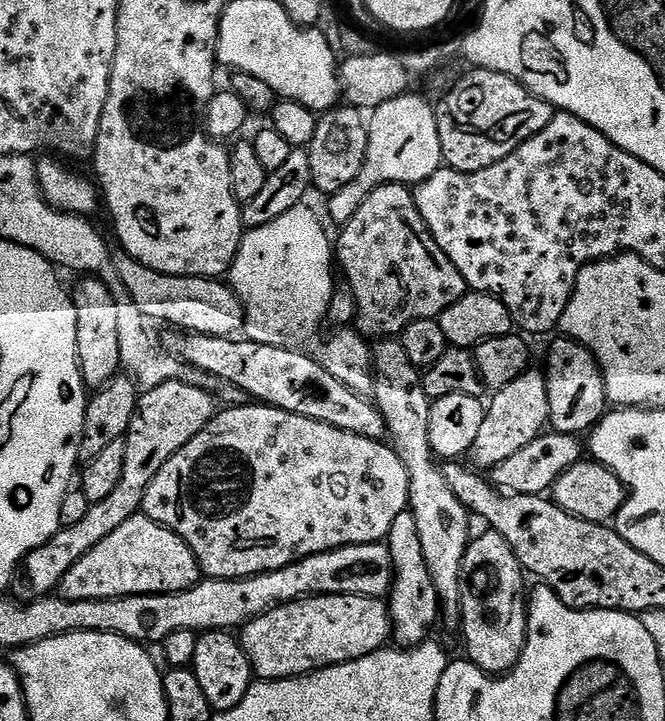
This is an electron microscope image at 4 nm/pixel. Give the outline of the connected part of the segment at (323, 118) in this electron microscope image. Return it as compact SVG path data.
M337 106L323 113L317 119L314 138L307 150L310 158L310 178L315 191L324 192L325 197L333 196L342 186L350 186L366 162L368 145L368 122L365 113L351 106Z

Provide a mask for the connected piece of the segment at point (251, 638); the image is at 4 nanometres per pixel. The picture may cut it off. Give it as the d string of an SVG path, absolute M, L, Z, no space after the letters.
M306 596L277 608L263 612L244 625L238 639L252 663L253 673L262 680L288 680L292 676L305 676L320 668L345 664L366 654L379 652L392 636L392 619L388 605L374 596Z

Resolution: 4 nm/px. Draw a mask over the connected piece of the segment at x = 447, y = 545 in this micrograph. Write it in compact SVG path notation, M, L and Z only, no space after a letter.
M381 339L371 345L371 350L374 369L371 393L374 403L385 420L391 447L395 448L408 471L408 506L418 526L418 538L422 542L426 566L430 566L430 578L434 578L434 586L440 595L443 623L456 626L460 624L460 575L462 558L470 543L470 513L462 506L462 502L458 502L458 498L454 498L454 490L446 486L443 467L434 459L430 444L430 410L433 400L426 394L421 369L412 365L399 339Z

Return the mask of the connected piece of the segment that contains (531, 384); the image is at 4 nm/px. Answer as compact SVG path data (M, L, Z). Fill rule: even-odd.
M529 367L528 371L510 382L510 386L502 386L502 390L492 392L490 398L492 401L487 401L482 427L478 430L478 438L474 438L470 453L471 463L480 470L497 468L506 462L506 458L530 446L534 438L544 435L549 427L550 394L547 393L546 378L539 367Z

